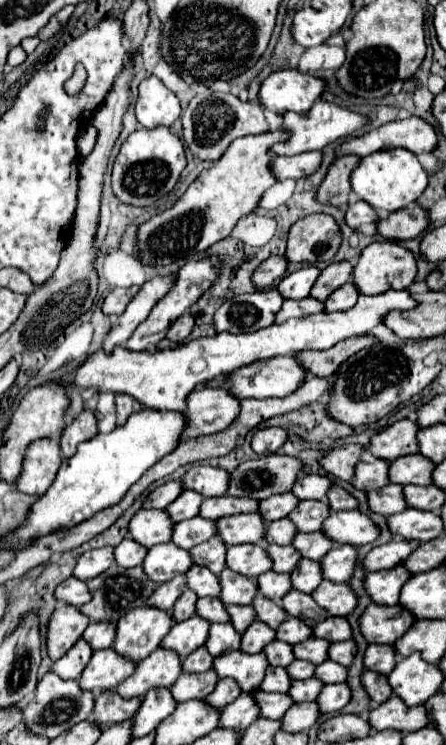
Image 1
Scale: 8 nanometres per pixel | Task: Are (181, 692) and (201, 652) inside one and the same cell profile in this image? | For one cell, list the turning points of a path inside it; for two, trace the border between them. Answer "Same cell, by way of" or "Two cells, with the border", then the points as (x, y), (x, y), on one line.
Two cells, with the border (183, 672), (189, 674), (204, 673), (204, 671), (209, 671), (212, 668)

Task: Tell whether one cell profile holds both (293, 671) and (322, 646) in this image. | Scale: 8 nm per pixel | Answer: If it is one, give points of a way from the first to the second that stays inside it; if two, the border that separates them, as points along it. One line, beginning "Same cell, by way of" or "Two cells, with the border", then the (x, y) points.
Two cells, with the border (295, 660), (308, 661), (308, 663), (311, 663), (315, 666)

